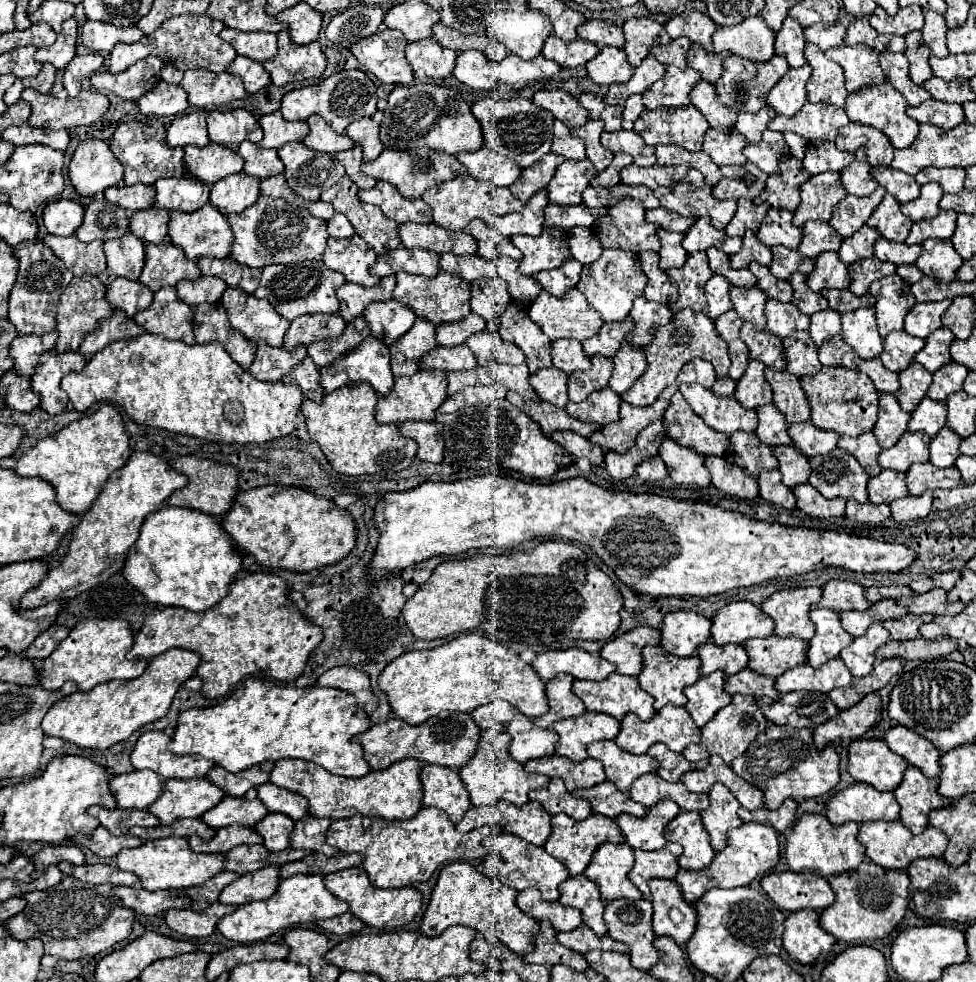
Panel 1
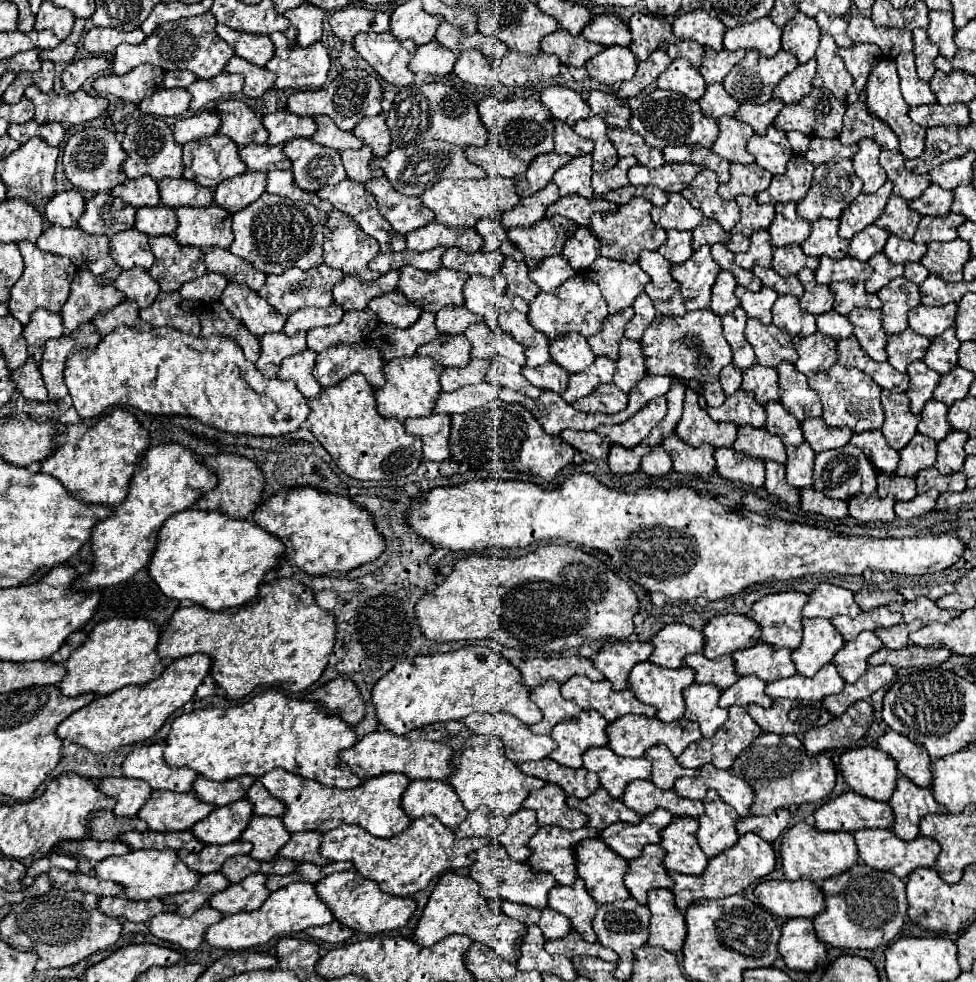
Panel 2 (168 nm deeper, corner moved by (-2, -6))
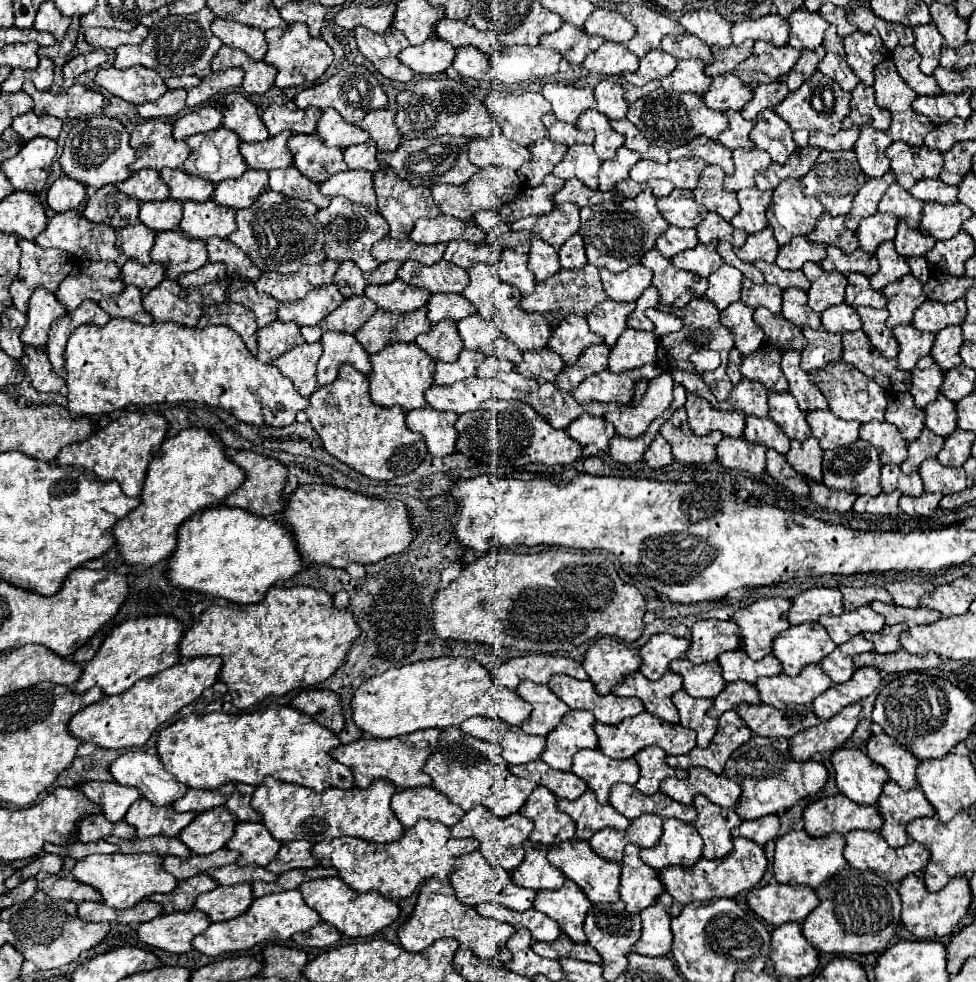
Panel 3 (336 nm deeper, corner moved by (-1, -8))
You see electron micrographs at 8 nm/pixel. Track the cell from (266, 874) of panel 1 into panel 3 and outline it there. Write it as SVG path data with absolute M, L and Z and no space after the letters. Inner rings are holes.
M242 882L234 886L218 886L212 892L200 894L196 898L194 908L208 914L214 922L218 922L218 920L232 920L244 914L252 902L254 902L252 884Z

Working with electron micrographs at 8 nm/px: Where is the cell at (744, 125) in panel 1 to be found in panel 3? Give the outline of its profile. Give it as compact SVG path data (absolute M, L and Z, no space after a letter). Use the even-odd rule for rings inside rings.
M772 82L768 86L758 86L754 90L754 98L742 108L742 116L746 120L754 120L760 112L778 106L786 96L788 96L788 90L786 90L786 86L782 86L782 82Z

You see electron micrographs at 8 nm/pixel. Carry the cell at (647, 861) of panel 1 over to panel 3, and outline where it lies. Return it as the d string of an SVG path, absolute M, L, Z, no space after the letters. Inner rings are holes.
M628 844L622 858L622 882L620 898L626 902L628 912L642 912L650 906L666 888L662 886L658 872L642 862L640 848Z

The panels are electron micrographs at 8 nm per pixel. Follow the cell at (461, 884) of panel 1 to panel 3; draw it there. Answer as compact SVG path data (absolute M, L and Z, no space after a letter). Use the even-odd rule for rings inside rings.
M428 880L418 896L418 904L410 916L410 920L398 930L400 946L408 952L422 952L432 946L440 938L456 938L462 948L472 950L482 960L492 960L498 954L502 942L506 942L514 934L514 926L502 924L494 918L480 916L472 906L462 904L456 898L452 884L442 880Z

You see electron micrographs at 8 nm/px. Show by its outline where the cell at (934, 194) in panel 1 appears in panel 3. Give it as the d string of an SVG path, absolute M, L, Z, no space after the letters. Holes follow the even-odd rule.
M920 180L916 186L908 190L914 198L926 202L938 202L938 204L954 204L958 202L954 196L958 194L956 186L946 186L940 180Z

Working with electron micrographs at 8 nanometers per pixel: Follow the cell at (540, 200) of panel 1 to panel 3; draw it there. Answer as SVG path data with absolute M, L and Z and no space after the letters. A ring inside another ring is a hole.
M548 174L544 178L544 182L536 188L526 188L518 194L518 198L514 198L512 202L508 202L502 208L502 218L506 224L512 224L520 218L526 216L542 216L542 214L550 214L554 210L552 204L552 196L564 186L564 182L560 178L556 178L554 174Z

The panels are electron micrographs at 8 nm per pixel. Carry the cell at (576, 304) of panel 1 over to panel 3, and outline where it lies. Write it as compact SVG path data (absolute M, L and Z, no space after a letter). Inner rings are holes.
M586 264L582 270L560 270L558 274L550 276L546 282L536 284L534 294L524 296L520 300L520 308L528 314L542 314L548 320L550 328L556 328L568 314L588 316L590 310L594 310L596 304L606 300L606 292L602 288L598 268L592 264Z

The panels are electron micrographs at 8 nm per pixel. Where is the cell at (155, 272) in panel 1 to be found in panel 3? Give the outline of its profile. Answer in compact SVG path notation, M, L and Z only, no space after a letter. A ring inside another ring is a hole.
M180 230L158 232L156 242L150 250L150 258L166 268L166 278L176 280L184 272L202 268L208 262L206 244L182 238Z

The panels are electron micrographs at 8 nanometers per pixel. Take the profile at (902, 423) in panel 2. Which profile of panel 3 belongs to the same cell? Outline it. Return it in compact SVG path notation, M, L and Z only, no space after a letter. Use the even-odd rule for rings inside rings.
M910 392L892 394L888 396L886 422L894 424L906 442L912 442L924 428L924 410L918 410L914 406Z

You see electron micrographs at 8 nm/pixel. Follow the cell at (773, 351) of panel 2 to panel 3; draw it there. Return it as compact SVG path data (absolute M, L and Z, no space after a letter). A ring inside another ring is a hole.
M758 308L754 310L754 322L764 330L764 350L804 350L806 338L802 338L802 328L786 322L782 314L770 314L770 310Z

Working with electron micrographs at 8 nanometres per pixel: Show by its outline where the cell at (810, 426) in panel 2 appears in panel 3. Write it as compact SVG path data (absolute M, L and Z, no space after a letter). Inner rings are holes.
M816 410L806 416L812 436L820 442L822 450L832 450L838 446L850 446L854 440L858 440L858 428L860 422L846 422L840 418L834 418L830 410Z

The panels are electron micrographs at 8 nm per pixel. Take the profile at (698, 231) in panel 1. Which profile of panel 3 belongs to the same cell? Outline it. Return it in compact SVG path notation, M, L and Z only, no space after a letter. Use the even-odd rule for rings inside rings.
M708 212L704 222L696 230L698 230L698 242L702 244L712 244L718 240L732 242L732 232L734 232L734 228L720 214L714 212Z

